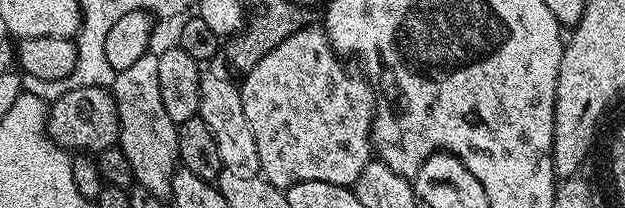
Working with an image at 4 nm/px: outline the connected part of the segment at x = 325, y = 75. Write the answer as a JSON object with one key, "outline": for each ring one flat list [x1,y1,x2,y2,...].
{"outline":[[311,25,302,31,292,33,292,37,280,41,280,45,276,45,276,49,272,49,272,53,260,57,258,64,251,71,245,72,243,79,246,80,241,80,240,83,242,100,244,101,244,117,248,117,248,125,252,125,252,137,256,137,256,153,260,153,260,165,262,166,260,174,272,185,285,189,304,181,328,181,332,185,353,188,360,173,364,173,364,165,372,162,370,130,374,124,376,92,365,74,359,73,357,70,355,70,356,72,349,71,342,63,345,63,343,56,335,51,325,30,321,26]]}

